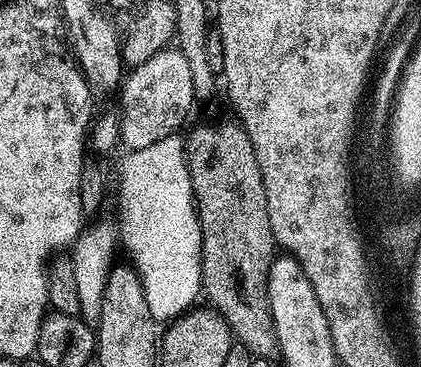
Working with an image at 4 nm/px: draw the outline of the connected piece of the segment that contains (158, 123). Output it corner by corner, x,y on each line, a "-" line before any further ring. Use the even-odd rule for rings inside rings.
177,47
160,49
147,63
132,66
119,90
121,97
120,144
132,151
151,147
159,139
172,136
195,106
190,68

